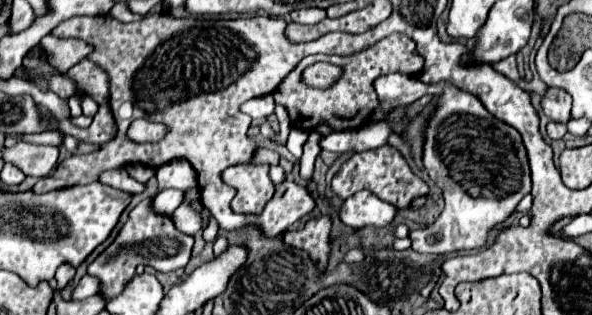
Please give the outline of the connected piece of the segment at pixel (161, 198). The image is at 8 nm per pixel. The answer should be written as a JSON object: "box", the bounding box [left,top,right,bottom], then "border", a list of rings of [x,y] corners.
{"box":[151,189,183,217],"border":[[[165,189],[165,191],[159,191],[159,193],[153,197],[151,207],[153,207],[155,213],[171,217],[171,213],[175,211],[175,207],[178,207],[183,202],[183,191],[175,190],[175,199],[173,199],[171,193],[173,193],[173,189]]]}

